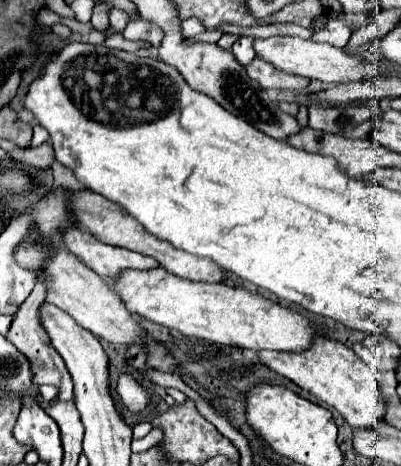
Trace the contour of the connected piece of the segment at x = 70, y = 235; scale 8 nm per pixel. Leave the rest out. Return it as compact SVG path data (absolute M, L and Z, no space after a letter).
M70 228L64 234L64 246L104 280L114 280L120 276L122 270L128 268L132 270L160 268L160 264L154 258L120 246L102 244L92 234L82 232L80 228Z

